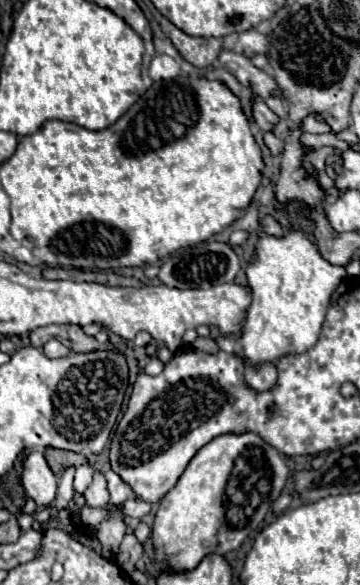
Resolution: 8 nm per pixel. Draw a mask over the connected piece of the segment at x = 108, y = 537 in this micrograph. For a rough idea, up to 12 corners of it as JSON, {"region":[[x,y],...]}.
{"region":[[124,512],[104,520],[96,538],[118,552],[126,534]]}

